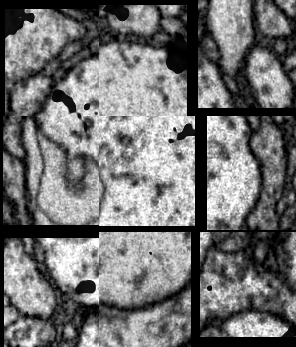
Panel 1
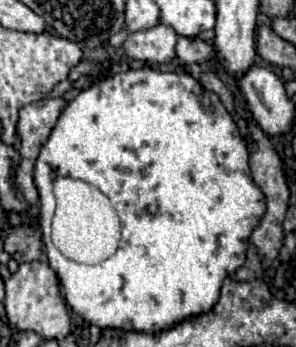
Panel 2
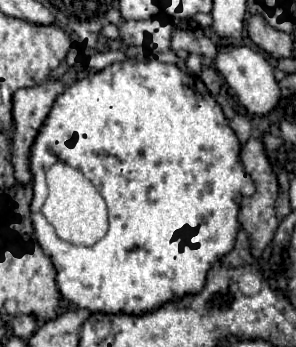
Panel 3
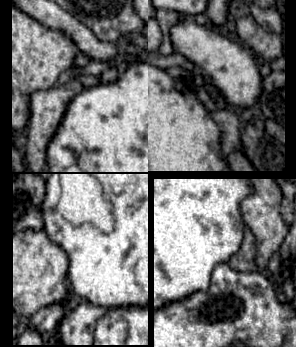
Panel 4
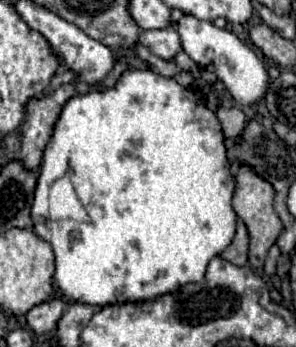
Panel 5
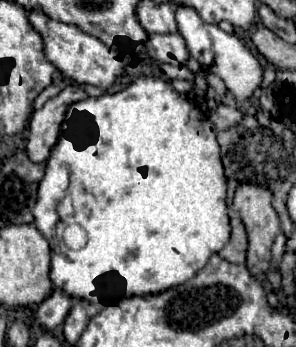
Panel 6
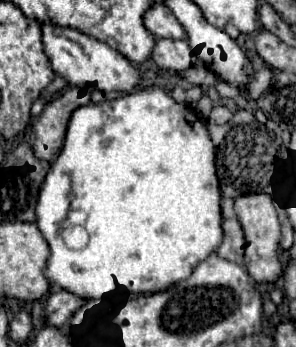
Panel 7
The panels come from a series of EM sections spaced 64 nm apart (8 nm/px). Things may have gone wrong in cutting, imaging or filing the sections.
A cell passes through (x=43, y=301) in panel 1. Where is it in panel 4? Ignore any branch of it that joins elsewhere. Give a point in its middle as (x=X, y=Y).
(x=34, y=278)

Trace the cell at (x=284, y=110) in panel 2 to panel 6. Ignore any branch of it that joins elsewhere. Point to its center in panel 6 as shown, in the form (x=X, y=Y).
(x=223, y=54)

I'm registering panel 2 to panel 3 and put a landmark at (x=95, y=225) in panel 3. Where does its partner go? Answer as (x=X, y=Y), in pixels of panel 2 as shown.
(x=105, y=240)

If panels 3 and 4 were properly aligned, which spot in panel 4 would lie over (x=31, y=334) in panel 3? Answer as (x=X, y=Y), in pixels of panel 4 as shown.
(x=43, y=332)

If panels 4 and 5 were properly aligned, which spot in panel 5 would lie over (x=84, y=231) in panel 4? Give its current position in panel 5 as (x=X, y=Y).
(x=72, y=233)

